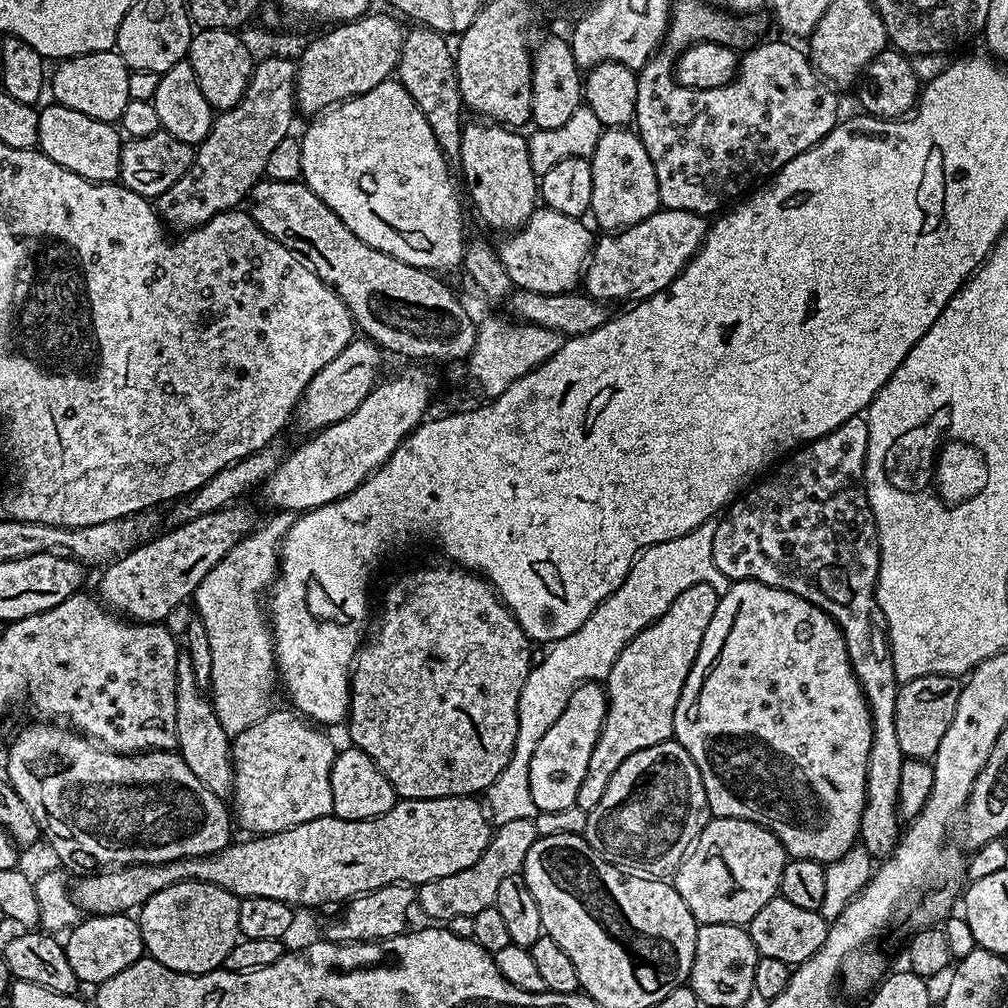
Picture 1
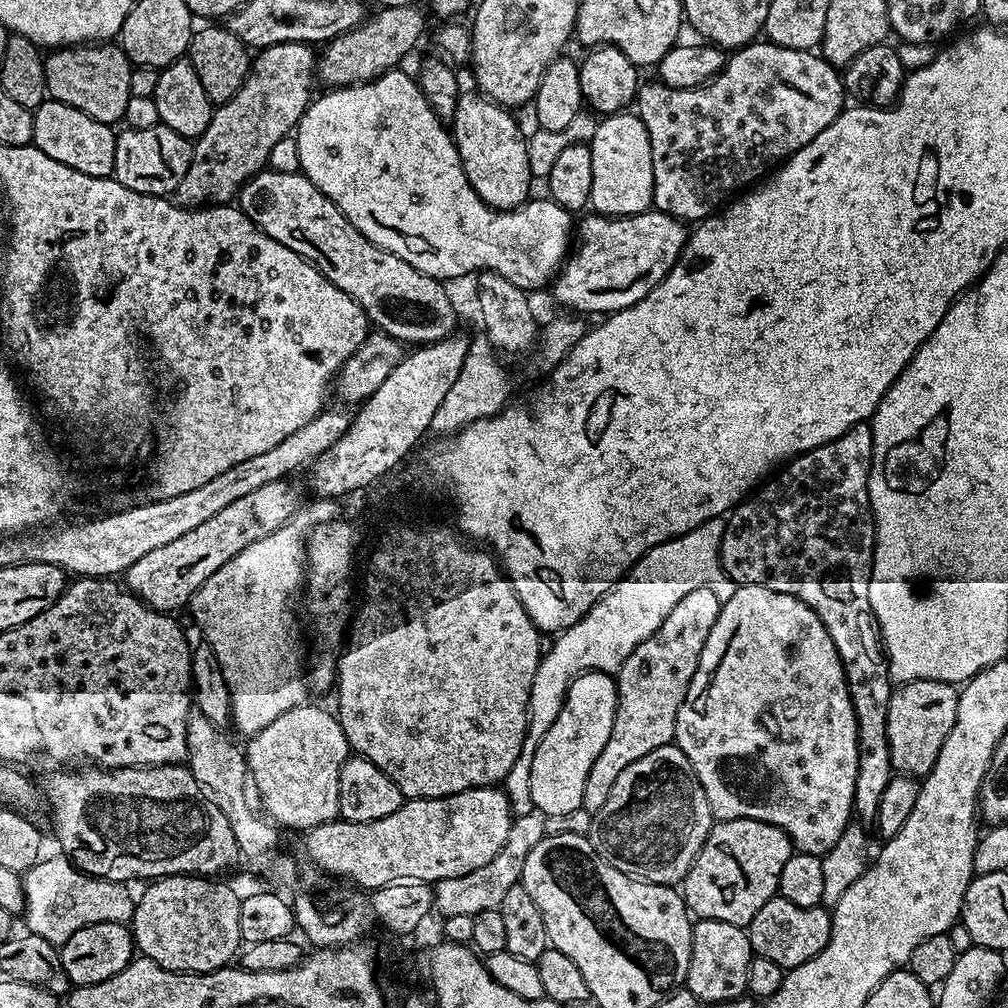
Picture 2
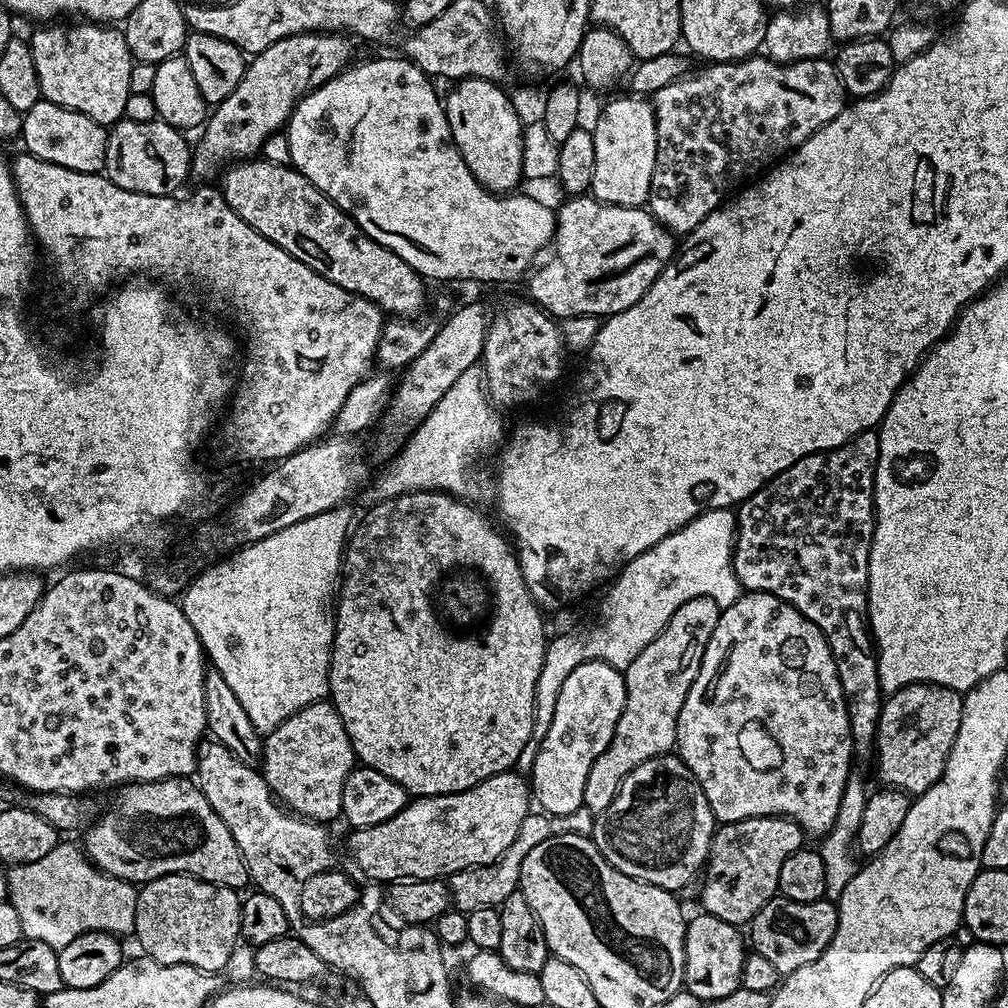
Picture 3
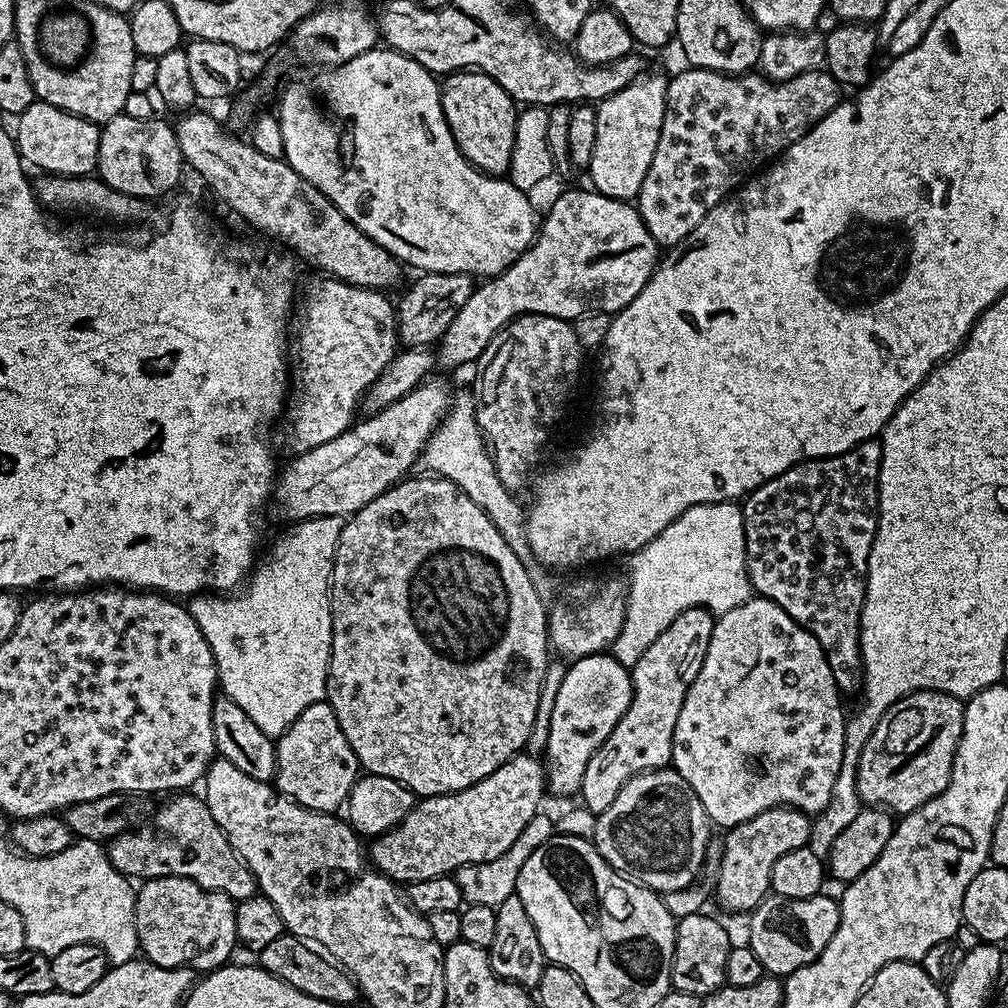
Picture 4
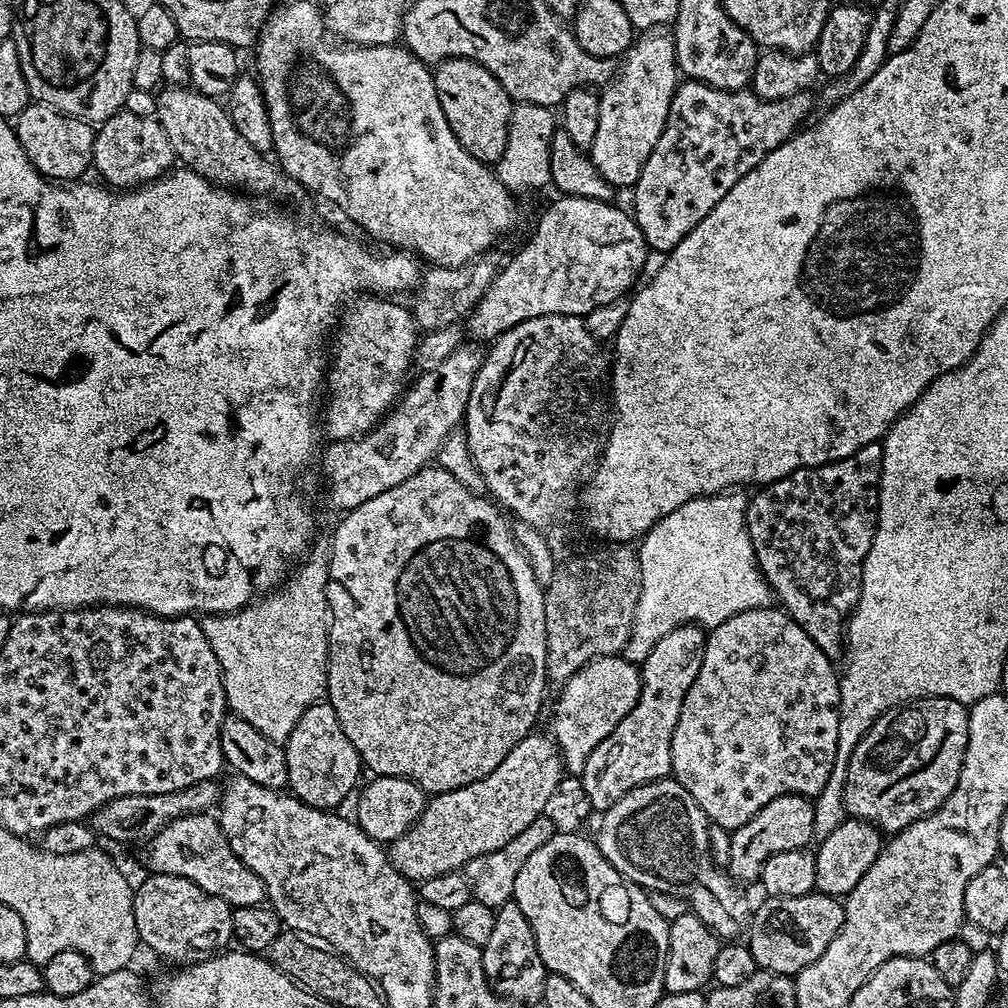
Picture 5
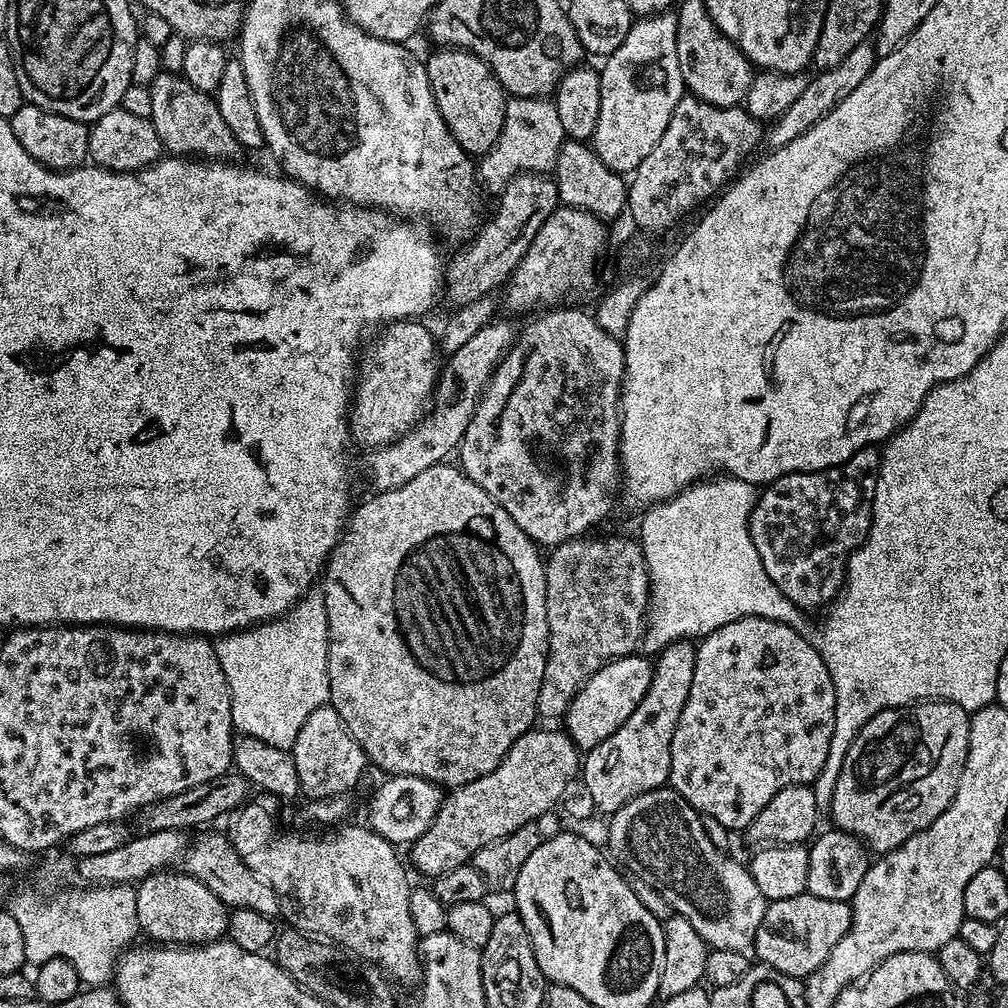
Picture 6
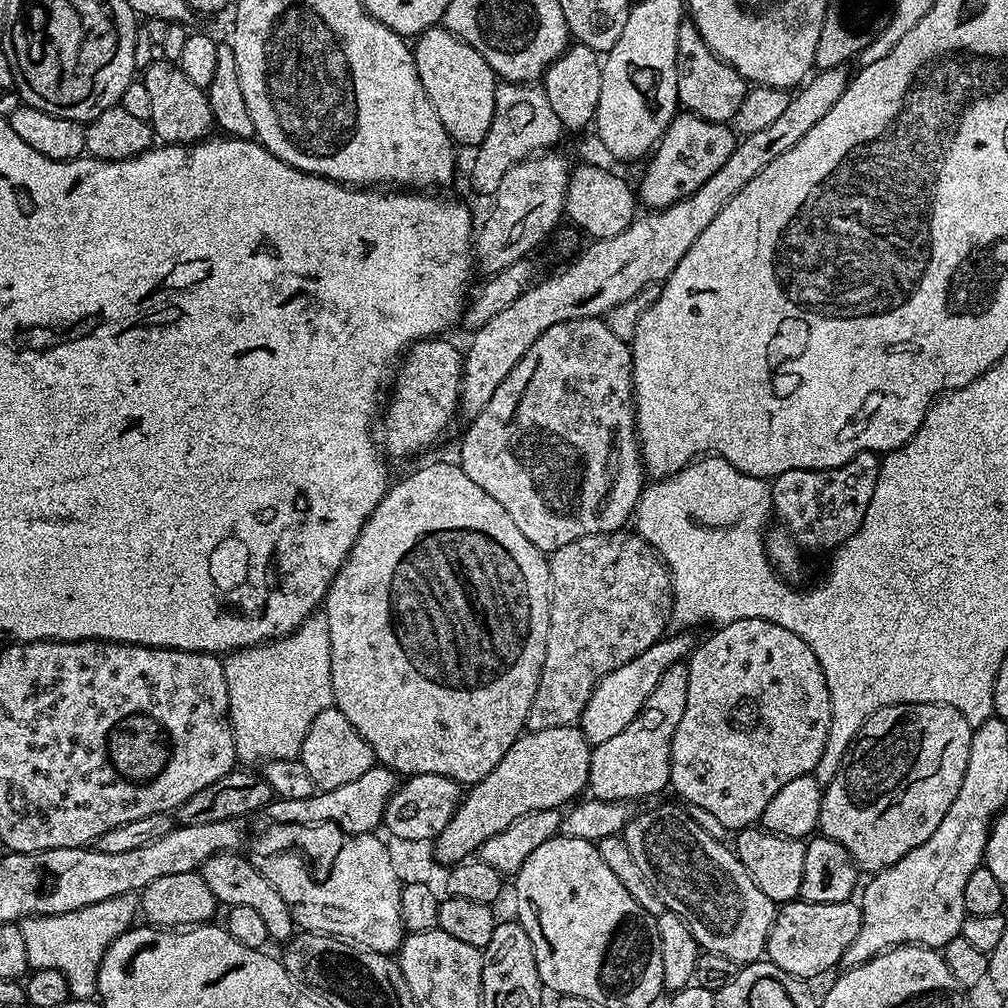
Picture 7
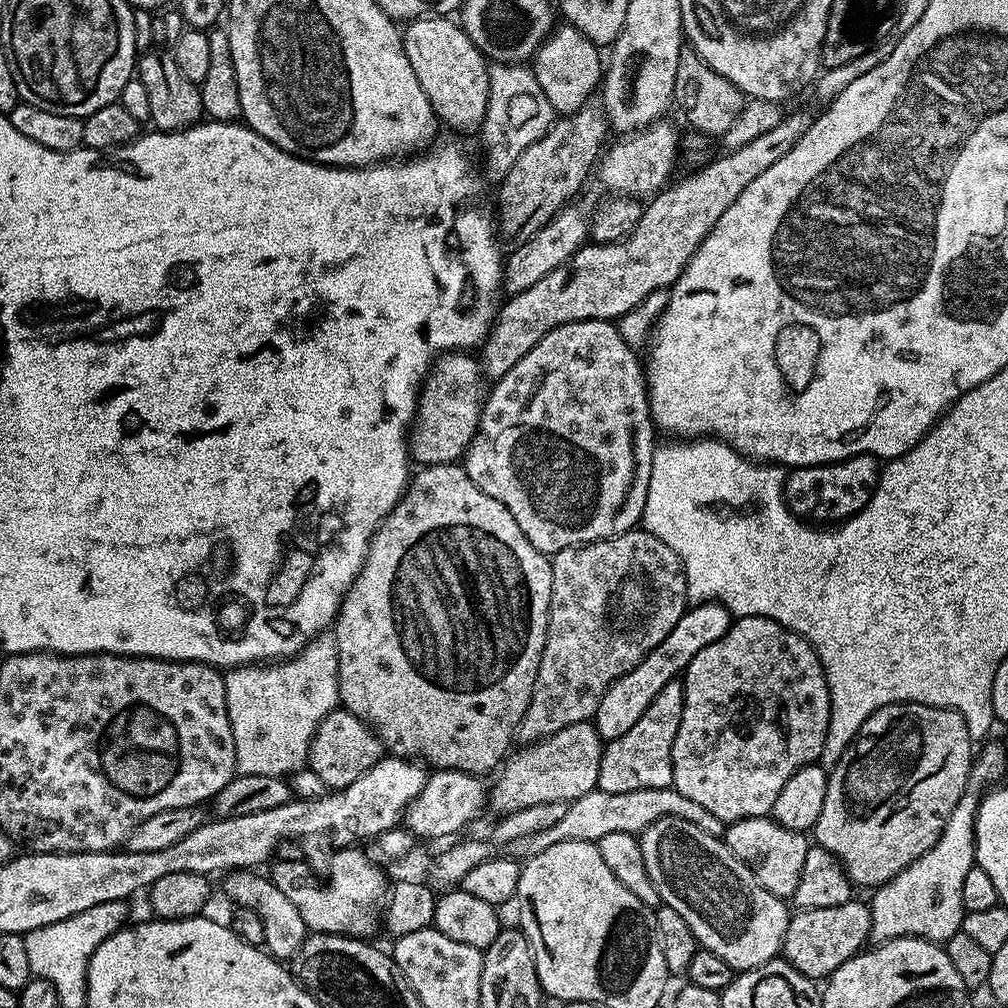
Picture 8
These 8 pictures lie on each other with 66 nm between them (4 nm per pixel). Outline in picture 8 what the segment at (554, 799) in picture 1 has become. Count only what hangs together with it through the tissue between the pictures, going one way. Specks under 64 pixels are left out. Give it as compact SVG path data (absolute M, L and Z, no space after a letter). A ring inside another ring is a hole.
M700 602L689 607L682 614L678 626L674 626L674 630L666 634L663 642L653 652L646 654L644 661L634 666L634 670L622 674L622 678L615 680L606 690L606 694L602 694L602 702L598 702L598 710L594 717L596 733L599 734L601 741L622 738L622 734L626 734L626 730L630 730L630 726L634 726L634 722L638 722L642 714L646 714L654 698L658 698L658 692L662 690L662 686L666 686L666 682L677 679L683 674L690 666L694 654L718 642L718 638L726 635L728 627L733 623L732 613L721 604Z

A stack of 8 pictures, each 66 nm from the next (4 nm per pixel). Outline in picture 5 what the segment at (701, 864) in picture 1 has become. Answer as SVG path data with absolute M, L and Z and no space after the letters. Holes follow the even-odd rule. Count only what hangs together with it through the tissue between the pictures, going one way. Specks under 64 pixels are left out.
M783 796L774 798L750 822L731 829L730 860L726 871L733 880L741 885L759 881L762 866L774 854L782 854L782 850L798 850L808 848L814 840L814 803L807 796Z

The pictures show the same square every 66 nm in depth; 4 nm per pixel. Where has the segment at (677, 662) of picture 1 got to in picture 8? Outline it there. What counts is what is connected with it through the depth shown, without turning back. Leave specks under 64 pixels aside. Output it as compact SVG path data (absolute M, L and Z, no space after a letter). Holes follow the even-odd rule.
M679 679L666 682L658 692L658 698L622 734L622 738L604 744L602 762L598 770L599 791L606 794L626 794L626 790L646 790L647 788L670 788L672 782L672 747L678 734L678 726L684 713L684 686Z

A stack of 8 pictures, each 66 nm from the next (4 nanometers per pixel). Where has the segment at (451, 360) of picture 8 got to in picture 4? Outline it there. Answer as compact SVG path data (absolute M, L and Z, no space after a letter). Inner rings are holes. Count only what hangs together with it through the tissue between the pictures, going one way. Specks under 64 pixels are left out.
M319 278L308 288L308 301L300 316L300 337L296 340L297 352L290 356L290 376L296 380L296 397L291 397L286 408L288 424L292 427L292 452L309 452L330 438L338 438L354 423L352 415L357 414L358 405L382 370L396 357L398 351L398 312L387 300L383 291L375 288L359 288L344 284L340 280Z

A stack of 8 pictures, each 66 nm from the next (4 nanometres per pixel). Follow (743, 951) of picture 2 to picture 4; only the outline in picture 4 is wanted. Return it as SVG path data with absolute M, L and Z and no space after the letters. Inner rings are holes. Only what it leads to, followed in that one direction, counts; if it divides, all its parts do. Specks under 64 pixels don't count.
M703 911L677 919L676 949L672 959L672 987L678 992L689 992L698 997L705 997L719 988L725 987L726 962L734 940L712 916Z

